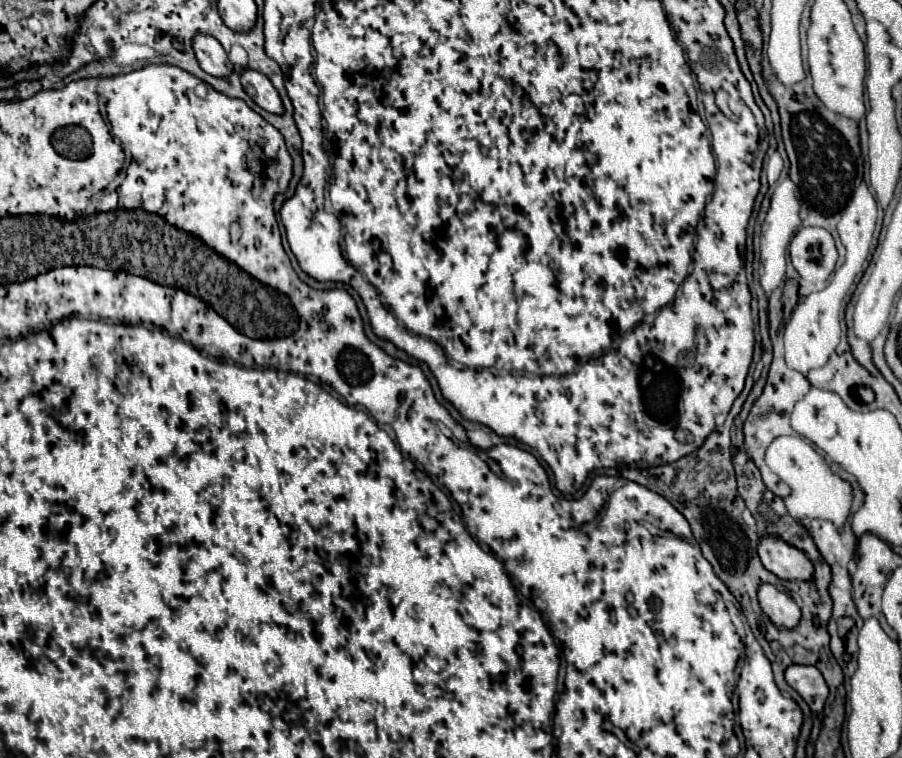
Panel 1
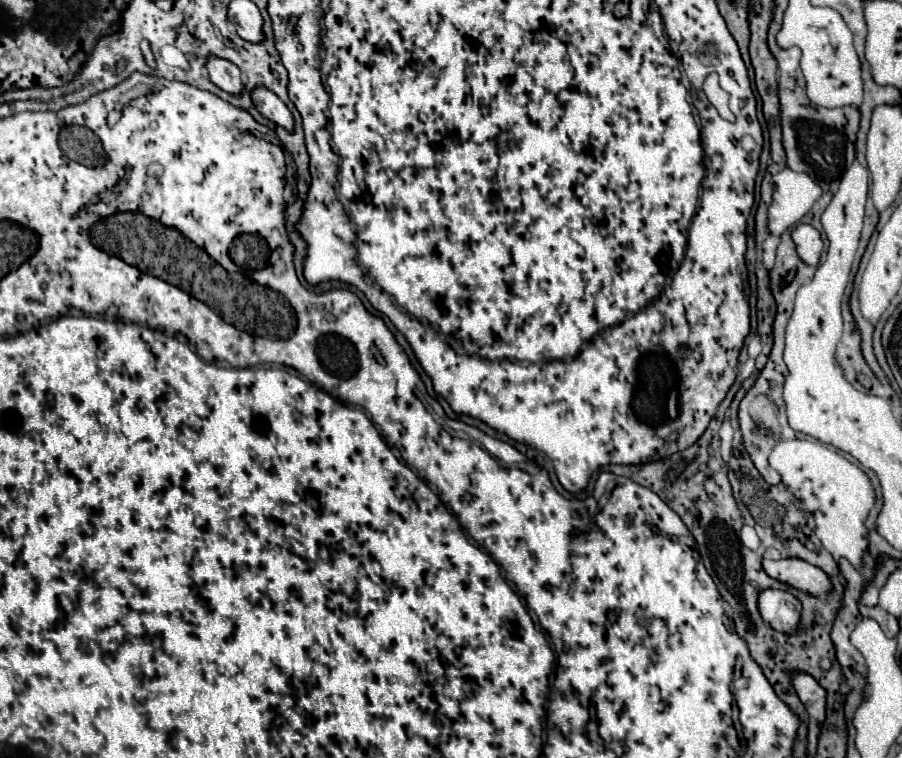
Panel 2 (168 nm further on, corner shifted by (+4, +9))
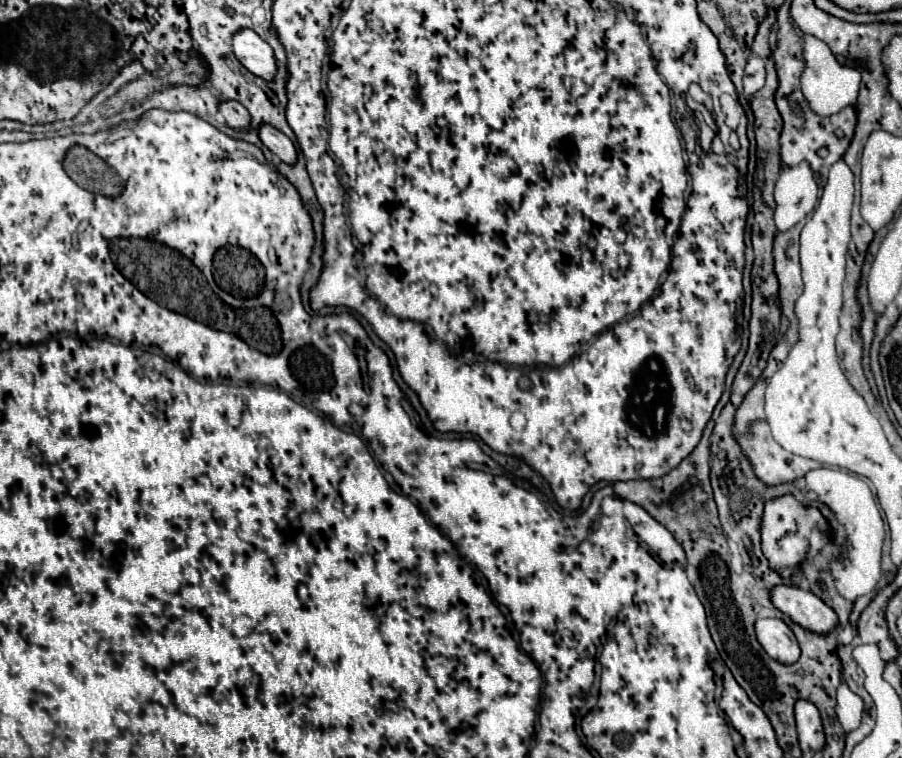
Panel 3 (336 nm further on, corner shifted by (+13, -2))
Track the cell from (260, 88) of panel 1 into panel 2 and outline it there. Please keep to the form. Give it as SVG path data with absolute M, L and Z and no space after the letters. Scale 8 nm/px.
M256 88L252 100L254 100L256 110L264 118L268 118L270 122L282 126L288 132L294 130L294 118L290 114L290 110L286 108L286 104L282 100L278 100L278 96L274 96L274 92L270 92L268 88Z

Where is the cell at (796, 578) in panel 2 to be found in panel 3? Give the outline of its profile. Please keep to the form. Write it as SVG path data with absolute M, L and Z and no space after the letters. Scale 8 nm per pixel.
M775 585L771 589L773 605L789 615L801 627L815 633L829 633L837 625L835 611L815 593L795 585Z

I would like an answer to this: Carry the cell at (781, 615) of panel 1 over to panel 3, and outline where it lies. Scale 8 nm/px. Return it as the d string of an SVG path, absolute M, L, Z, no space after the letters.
M757 619L755 621L755 633L757 641L763 645L763 649L781 663L795 663L799 659L799 645L789 629L789 625L783 619Z

